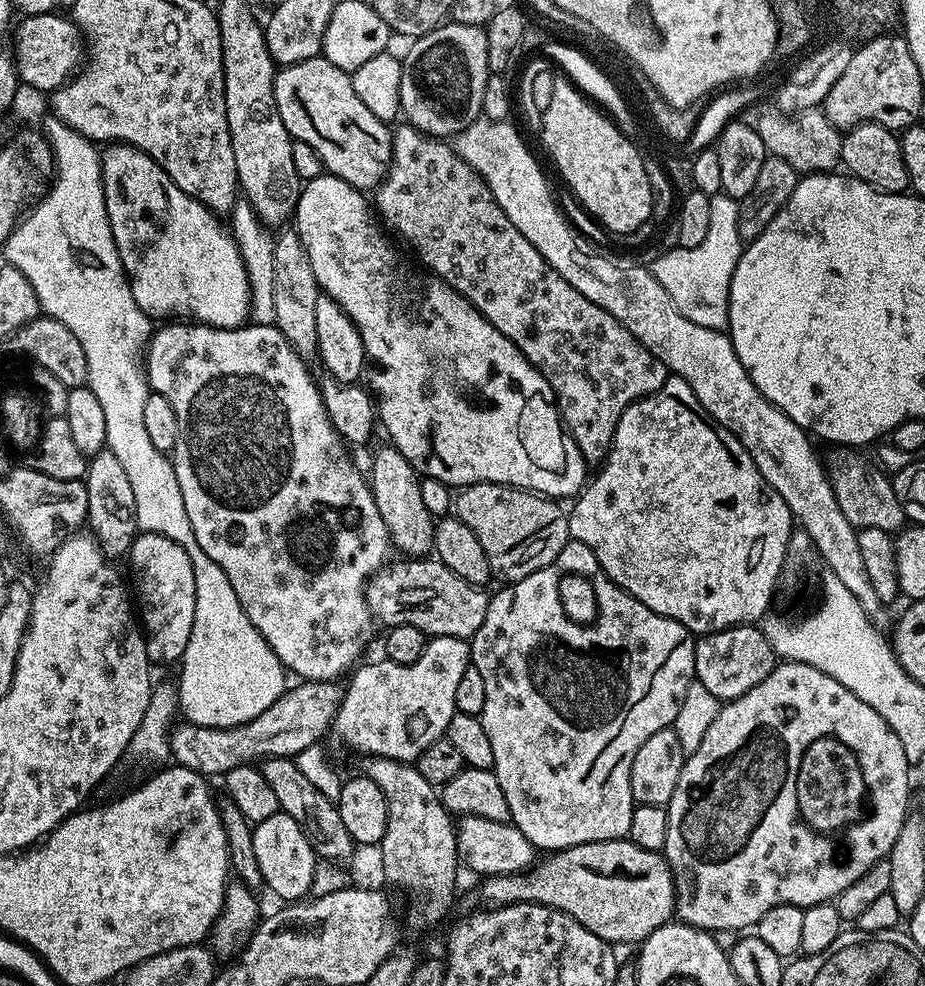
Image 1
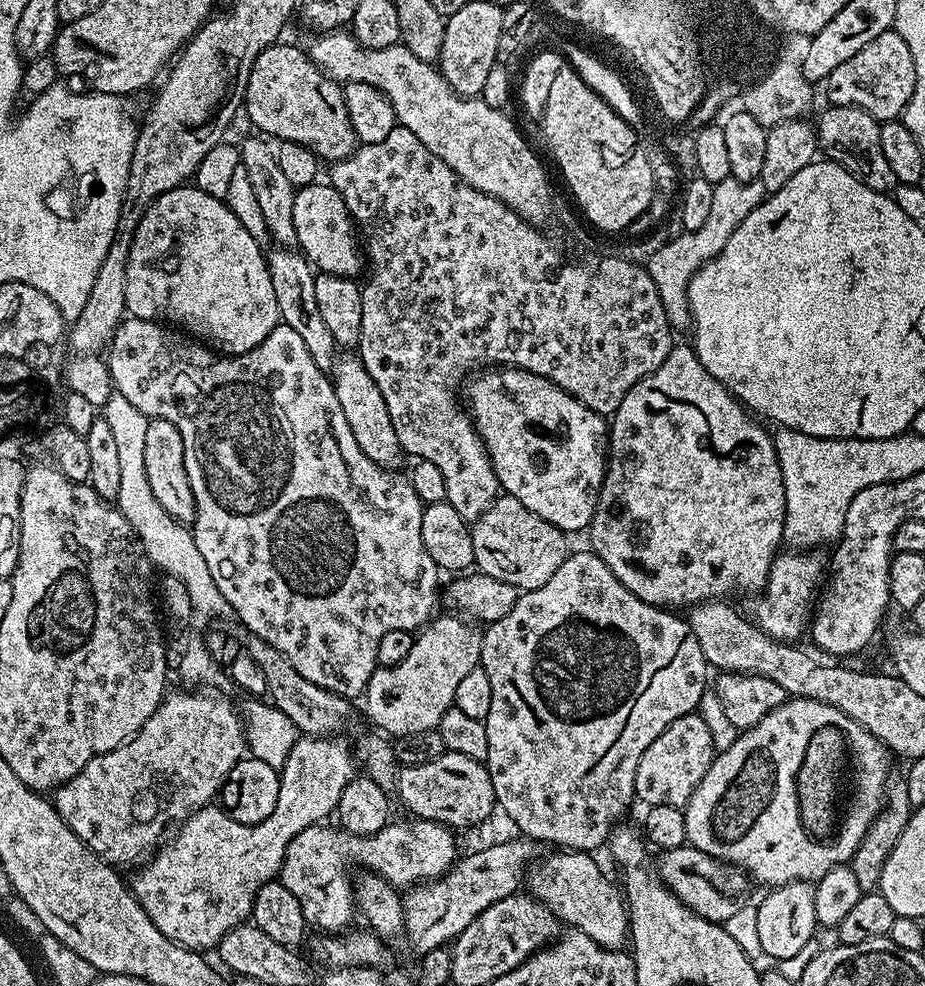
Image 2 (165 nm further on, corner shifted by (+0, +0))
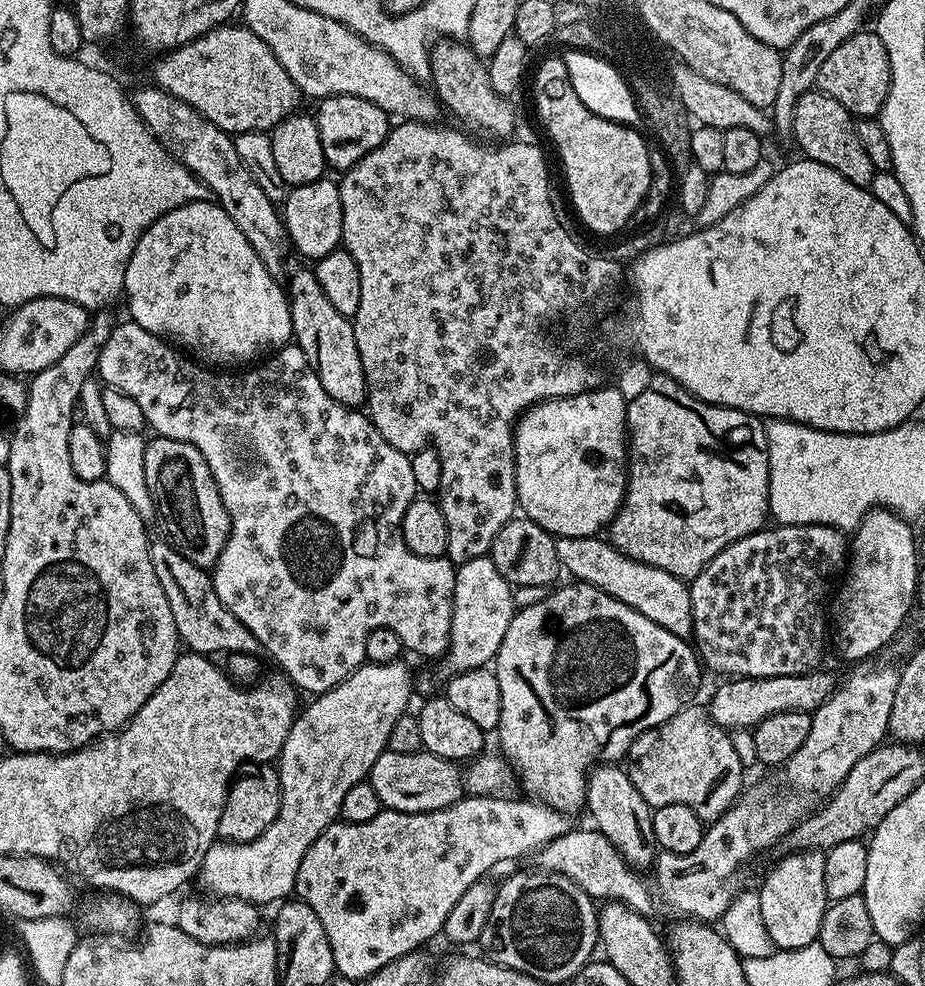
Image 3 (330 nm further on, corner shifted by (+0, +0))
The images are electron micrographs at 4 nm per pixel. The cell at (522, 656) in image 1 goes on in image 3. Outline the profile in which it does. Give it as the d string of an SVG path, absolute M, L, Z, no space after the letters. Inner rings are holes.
M568 582L565 588L552 590L548 598L542 599L534 606L519 609L510 622L510 630L506 630L506 638L502 638L502 646L494 661L494 671L498 678L498 690L502 690L502 714L495 728L495 735L500 735L500 748L508 761L515 779L524 787L523 795L541 804L558 810L575 814L585 807L588 798L588 774L597 763L596 756L604 762L620 762L625 759L632 743L646 730L674 718L689 703L688 700L696 692L700 684L702 664L694 651L693 645L685 637L670 634L670 630L662 630L658 622L650 622L646 614L638 614L638 610L630 610L626 602L618 602L618 598L610 598L602 590L589 584Z

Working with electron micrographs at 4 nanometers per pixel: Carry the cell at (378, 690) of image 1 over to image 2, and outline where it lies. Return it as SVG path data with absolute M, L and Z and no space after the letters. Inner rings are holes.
M456 614L448 615L437 615L413 639L410 654L402 662L389 668L377 667L368 679L362 701L369 722L376 727L373 729L392 738L418 730L439 729L442 714L455 705L458 682L479 665L484 638L475 623Z

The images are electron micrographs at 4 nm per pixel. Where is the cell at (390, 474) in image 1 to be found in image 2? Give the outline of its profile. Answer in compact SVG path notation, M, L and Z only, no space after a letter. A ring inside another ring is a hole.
M352 350L341 351L330 369L330 379L338 398L338 406L342 406L342 415L346 417L346 423L358 441L358 446L362 446L362 454L366 454L370 462L391 469L392 463L402 456L398 434L394 434L394 422L390 422L390 410L386 410L382 390L378 390L374 378L370 378L359 355Z

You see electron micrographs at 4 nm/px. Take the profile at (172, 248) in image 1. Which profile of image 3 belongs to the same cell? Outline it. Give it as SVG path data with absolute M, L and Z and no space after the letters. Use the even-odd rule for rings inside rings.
M207 199L162 214L141 234L124 271L122 296L128 299L131 323L167 340L189 357L208 366L244 366L279 352L293 339L288 298L281 281L279 284L276 280L279 279L266 270L262 258L254 254L254 246L246 242L246 234L238 230L230 214Z

